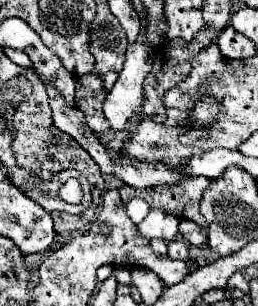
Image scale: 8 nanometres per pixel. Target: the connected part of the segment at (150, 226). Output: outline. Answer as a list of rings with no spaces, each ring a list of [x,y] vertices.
[[[151,209],[151,213],[137,227],[145,239],[173,241],[177,237],[177,225],[179,221],[173,215],[167,215],[159,209]]]

